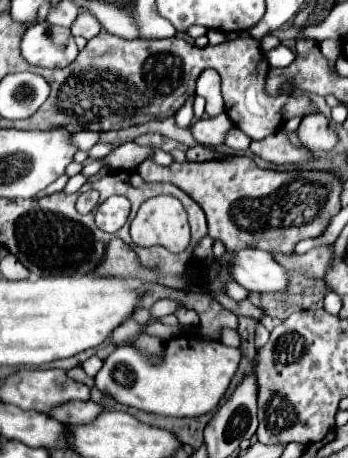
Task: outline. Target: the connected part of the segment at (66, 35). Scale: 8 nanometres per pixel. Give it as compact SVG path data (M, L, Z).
M48 22L30 26L22 38L22 56L34 66L66 68L78 56L78 46L70 28Z

